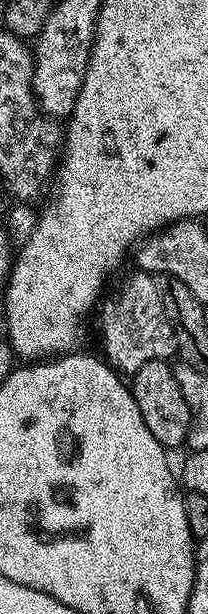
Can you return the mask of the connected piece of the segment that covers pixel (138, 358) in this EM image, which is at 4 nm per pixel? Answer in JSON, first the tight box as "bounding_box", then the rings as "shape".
{"bounding_box":[97,269,178,373],"shape":[[[141,269],[135,272],[135,275],[128,276],[110,296],[107,294],[101,300],[100,310],[97,312],[98,327],[102,330],[101,354],[119,373],[136,372],[140,365],[148,365],[148,361],[173,360],[178,350],[174,325],[158,288],[157,278]]]}

